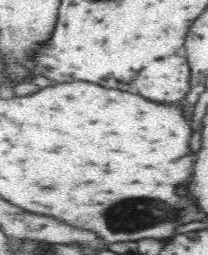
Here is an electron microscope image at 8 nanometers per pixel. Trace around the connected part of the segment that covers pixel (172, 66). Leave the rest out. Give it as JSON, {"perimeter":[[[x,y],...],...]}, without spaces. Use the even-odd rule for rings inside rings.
{"perimeter":[[[168,56],[145,63],[135,84],[141,96],[153,102],[179,102],[189,92],[189,64],[183,56]]]}

